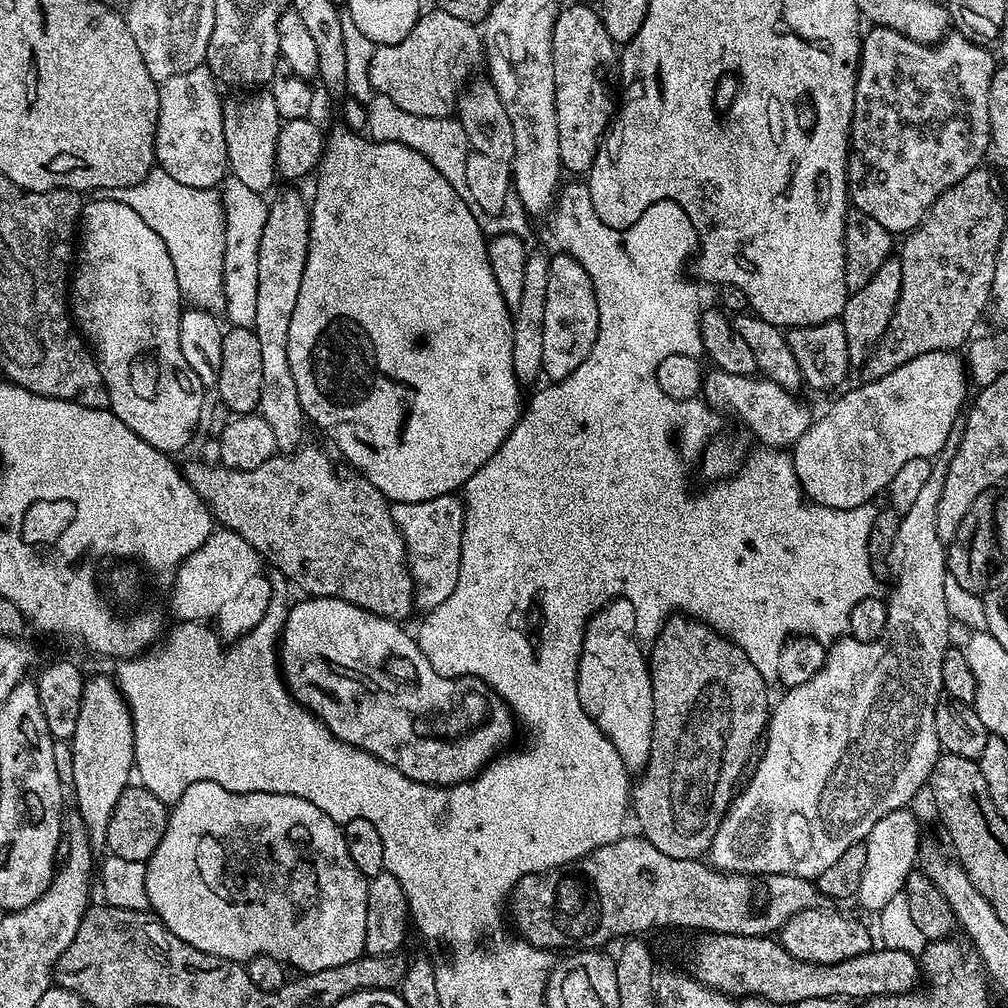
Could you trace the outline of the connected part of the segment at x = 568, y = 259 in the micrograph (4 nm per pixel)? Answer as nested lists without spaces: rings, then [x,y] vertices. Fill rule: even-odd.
[[[556,254],[551,257],[548,273],[550,282],[546,282],[546,322],[542,330],[542,366],[543,375],[549,376],[547,379],[552,382],[565,380],[590,354],[590,350],[596,341],[598,334],[598,302],[594,294],[594,286],[590,274],[582,270],[582,266],[573,256]]]

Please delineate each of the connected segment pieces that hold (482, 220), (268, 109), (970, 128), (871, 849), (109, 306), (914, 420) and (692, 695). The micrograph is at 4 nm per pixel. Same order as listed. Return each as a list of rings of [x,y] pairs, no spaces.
[[[480,68],[472,69],[469,73],[464,73],[464,77],[460,80],[460,84],[455,85],[452,92],[452,105],[446,112],[437,113],[436,115],[424,115],[421,112],[413,112],[419,120],[440,120],[440,123],[456,124],[460,128],[464,136],[464,184],[466,191],[457,191],[456,193],[465,202],[470,209],[470,214],[478,222],[479,226],[485,232],[485,235],[493,236],[498,234],[510,234],[516,236],[526,236],[526,233],[532,228],[531,217],[528,216],[524,220],[502,220],[508,218],[507,205],[520,201],[512,187],[512,170],[514,152],[510,152],[510,156],[498,158],[498,156],[490,156],[486,152],[482,152],[470,138],[464,118],[462,118],[462,102],[464,98],[470,94],[470,90],[474,90],[480,82],[486,78],[485,71]]]
[[[244,90],[241,96],[232,96],[223,101],[222,130],[226,134],[226,154],[231,175],[238,178],[238,182],[250,186],[250,190],[264,194],[271,186],[272,179],[277,179],[275,150],[282,121],[278,114],[278,106],[274,102],[271,91]]]
[[[879,26],[869,27],[860,46],[860,71],[856,74],[854,90],[854,110],[852,111],[852,131],[850,133],[850,151],[848,154],[848,195],[855,211],[874,218],[887,232],[907,234],[919,226],[921,220],[930,210],[930,206],[954,182],[966,178],[970,170],[981,167],[984,155],[989,155],[992,143],[992,127],[990,126],[990,82],[998,67],[998,60],[992,56],[987,47],[970,42],[959,34],[949,34],[939,44],[920,44],[917,40],[898,34],[898,30],[890,30]]]
[[[902,807],[886,814],[886,818],[878,818],[864,844],[866,866],[862,870],[856,896],[861,906],[872,914],[880,913],[895,895],[903,893],[906,878],[914,871],[912,855],[916,852],[916,816],[908,811],[912,810]]]
[[[108,196],[90,203],[87,201],[81,209],[80,220],[82,227],[78,232],[78,259],[75,261],[74,275],[70,280],[70,312],[79,331],[87,337],[94,349],[96,363],[100,365],[100,373],[108,391],[108,408],[122,422],[126,422],[126,426],[130,426],[130,430],[134,430],[134,434],[138,434],[138,438],[142,438],[142,442],[150,442],[150,446],[154,446],[159,452],[176,454],[179,448],[187,446],[192,431],[198,428],[205,415],[206,389],[202,382],[198,382],[198,374],[194,374],[194,370],[190,370],[190,365],[187,364],[180,349],[182,297],[178,278],[174,274],[174,262],[170,262],[170,254],[166,254],[166,246],[163,245],[162,238],[158,238],[158,234],[154,234],[154,230],[150,230],[150,226],[146,226],[146,222],[142,222],[142,218],[125,203],[118,203],[117,200]]]
[[[955,351],[918,354],[916,360],[906,362],[890,376],[861,383],[860,392],[848,392],[844,400],[834,401],[824,416],[819,415],[790,450],[792,465],[796,468],[796,477],[805,497],[810,498],[811,503],[827,504],[838,510],[854,509],[871,503],[876,494],[881,495],[898,470],[902,470],[911,459],[937,457],[964,408],[968,375],[963,359],[957,356]]]
[[[669,616],[651,644],[653,740],[647,765],[630,788],[630,812],[634,820],[636,816],[639,835],[662,850],[662,854],[695,860],[711,849],[714,834],[734,799],[736,779],[744,763],[753,759],[752,747],[755,744],[757,747],[765,735],[770,715],[770,688],[762,674],[758,674],[758,666],[746,658],[733,640],[691,616]]]

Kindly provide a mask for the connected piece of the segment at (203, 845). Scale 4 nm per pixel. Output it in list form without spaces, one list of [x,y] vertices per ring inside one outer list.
[[[194,782],[184,791],[182,798],[171,805],[166,830],[154,854],[146,862],[146,894],[151,911],[178,938],[182,938],[184,944],[218,958],[247,962],[256,956],[272,956],[289,965],[292,963],[294,967],[301,968],[301,973],[307,974],[326,970],[330,966],[342,966],[342,962],[350,962],[365,955],[368,880],[358,870],[358,866],[354,866],[350,850],[346,850],[343,827],[335,824],[325,812],[318,810],[318,806],[306,802],[306,798],[265,792],[231,792],[218,786],[218,782]]]

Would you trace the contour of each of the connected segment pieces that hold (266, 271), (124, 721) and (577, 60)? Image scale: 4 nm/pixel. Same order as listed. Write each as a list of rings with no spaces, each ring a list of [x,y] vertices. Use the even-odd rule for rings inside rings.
[[[284,186],[276,197],[271,197],[266,226],[262,226],[262,242],[258,242],[258,298],[254,313],[255,332],[262,353],[262,394],[258,414],[269,425],[274,434],[274,442],[281,453],[294,452],[305,443],[304,424],[306,417],[302,410],[302,402],[298,402],[298,386],[294,386],[294,374],[290,371],[288,357],[288,335],[290,334],[290,318],[294,318],[294,306],[298,306],[298,290],[302,286],[302,274],[306,270],[308,257],[308,239],[310,238],[310,222],[312,213],[309,201],[304,200],[296,186]]]
[[[111,675],[85,679],[82,702],[78,706],[78,726],[70,741],[74,758],[74,778],[71,787],[76,788],[74,807],[86,822],[88,838],[93,849],[106,845],[106,826],[114,814],[118,798],[129,787],[134,776],[134,730],[128,703],[120,693],[120,686]]]
[[[572,4],[569,8],[568,5],[561,7],[556,16],[552,57],[560,163],[572,174],[587,174],[591,172],[596,152],[614,120],[612,80],[614,84],[618,46],[610,34],[606,34],[606,26],[602,26],[600,13],[593,5],[591,8],[588,4]]]

